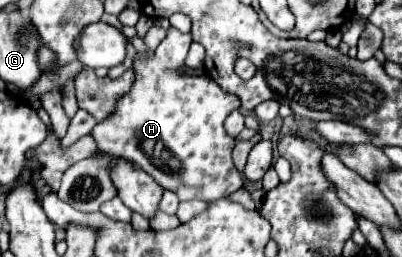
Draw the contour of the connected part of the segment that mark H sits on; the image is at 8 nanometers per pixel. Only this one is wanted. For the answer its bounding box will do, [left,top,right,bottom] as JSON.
[92,28,244,200]

